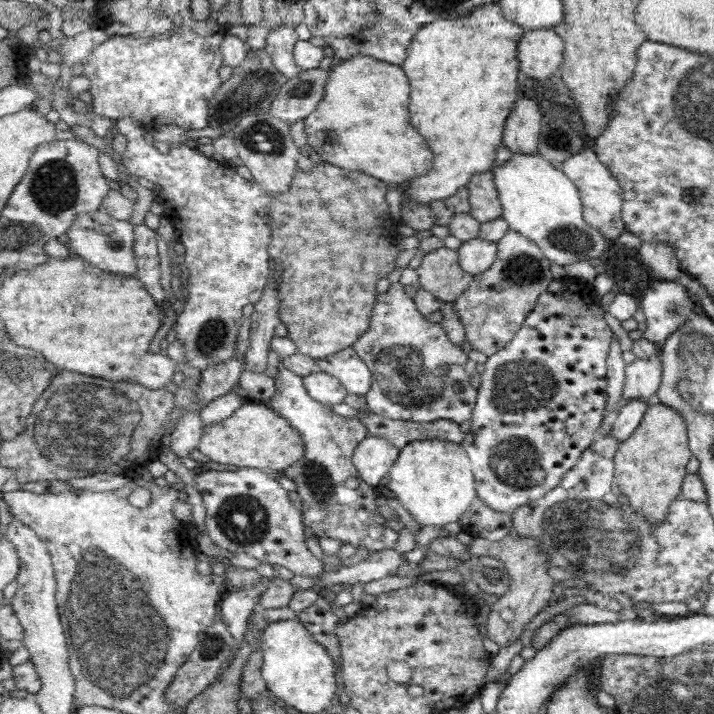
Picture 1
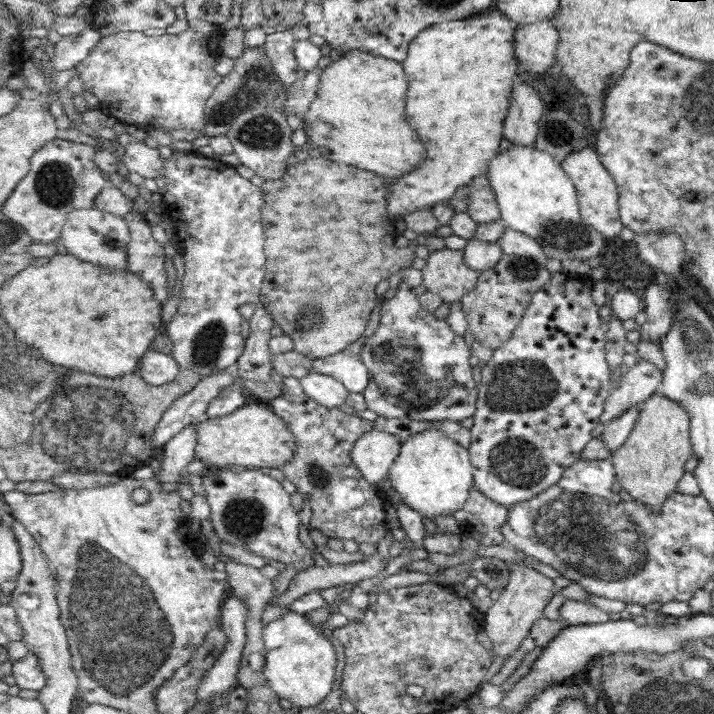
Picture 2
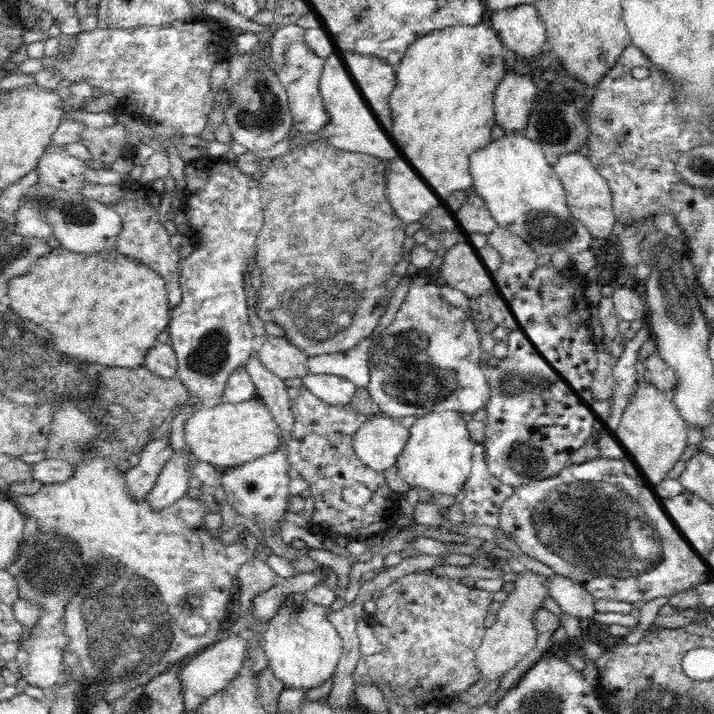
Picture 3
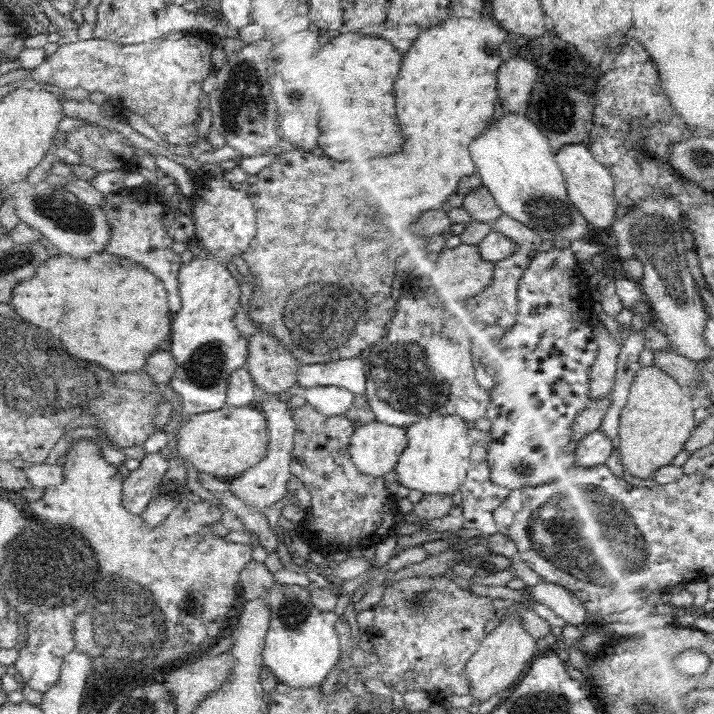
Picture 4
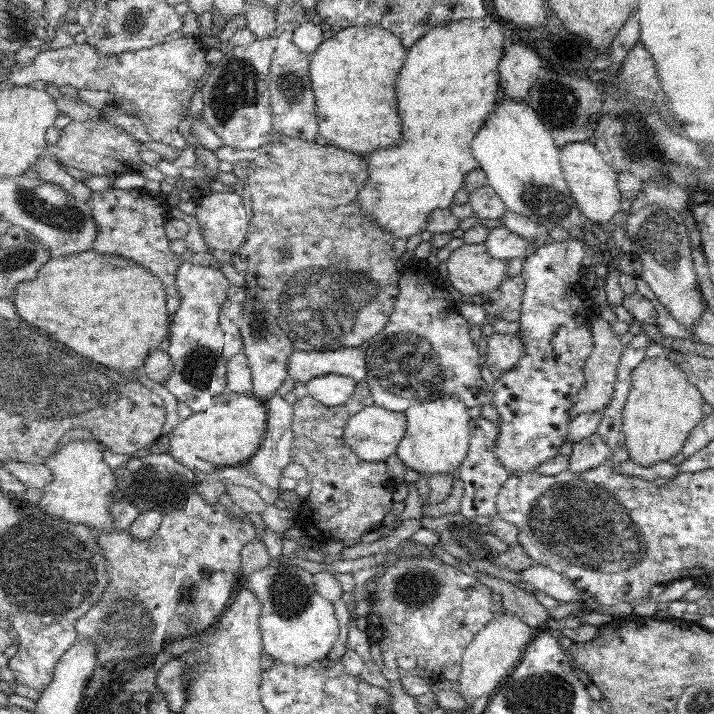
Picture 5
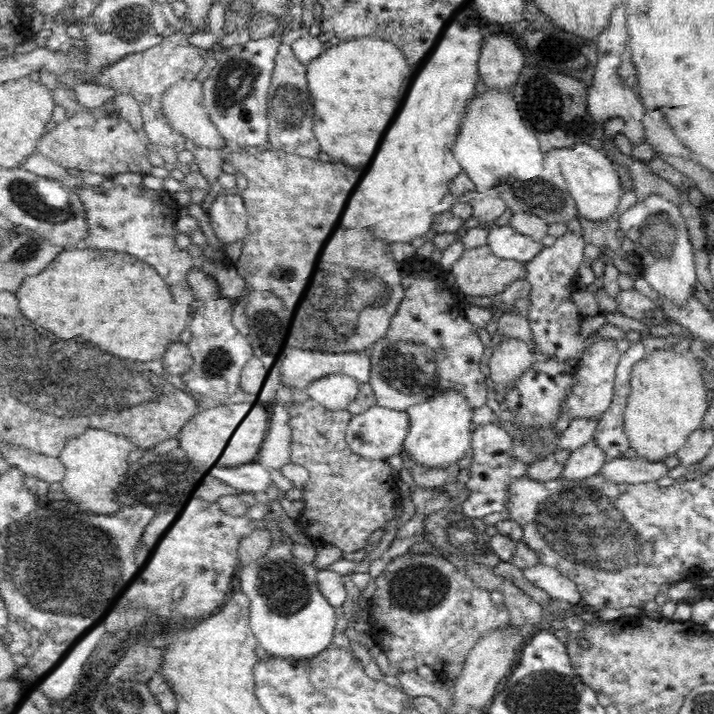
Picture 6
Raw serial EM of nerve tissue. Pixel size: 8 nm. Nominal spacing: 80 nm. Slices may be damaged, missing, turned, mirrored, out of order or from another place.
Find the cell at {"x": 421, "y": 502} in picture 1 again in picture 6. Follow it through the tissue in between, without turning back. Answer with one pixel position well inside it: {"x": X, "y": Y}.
{"x": 441, "y": 436}

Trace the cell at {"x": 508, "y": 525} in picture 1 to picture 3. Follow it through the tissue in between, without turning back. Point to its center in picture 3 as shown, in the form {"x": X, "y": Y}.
{"x": 485, "y": 495}

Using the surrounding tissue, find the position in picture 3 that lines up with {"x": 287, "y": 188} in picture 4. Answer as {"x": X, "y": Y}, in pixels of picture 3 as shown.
{"x": 292, "y": 177}

